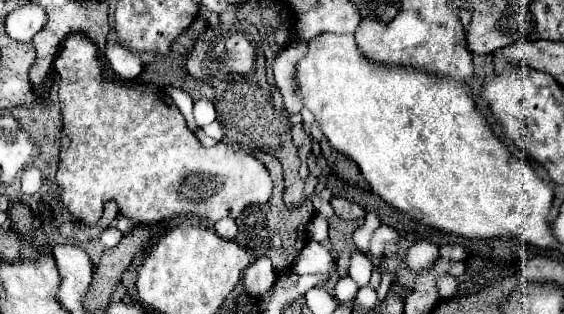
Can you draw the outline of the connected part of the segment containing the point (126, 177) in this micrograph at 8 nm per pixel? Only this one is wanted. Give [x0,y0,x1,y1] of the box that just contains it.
[54,34,274,224]

